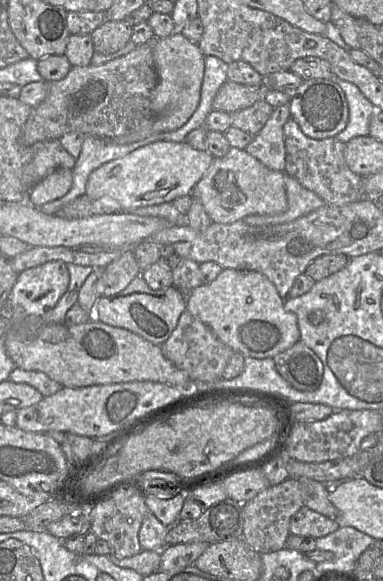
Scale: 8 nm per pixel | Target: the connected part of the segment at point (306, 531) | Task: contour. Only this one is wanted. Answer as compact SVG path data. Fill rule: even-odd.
M303 506L290 520L290 533L299 536L320 538L339 529L335 519L328 518Z

